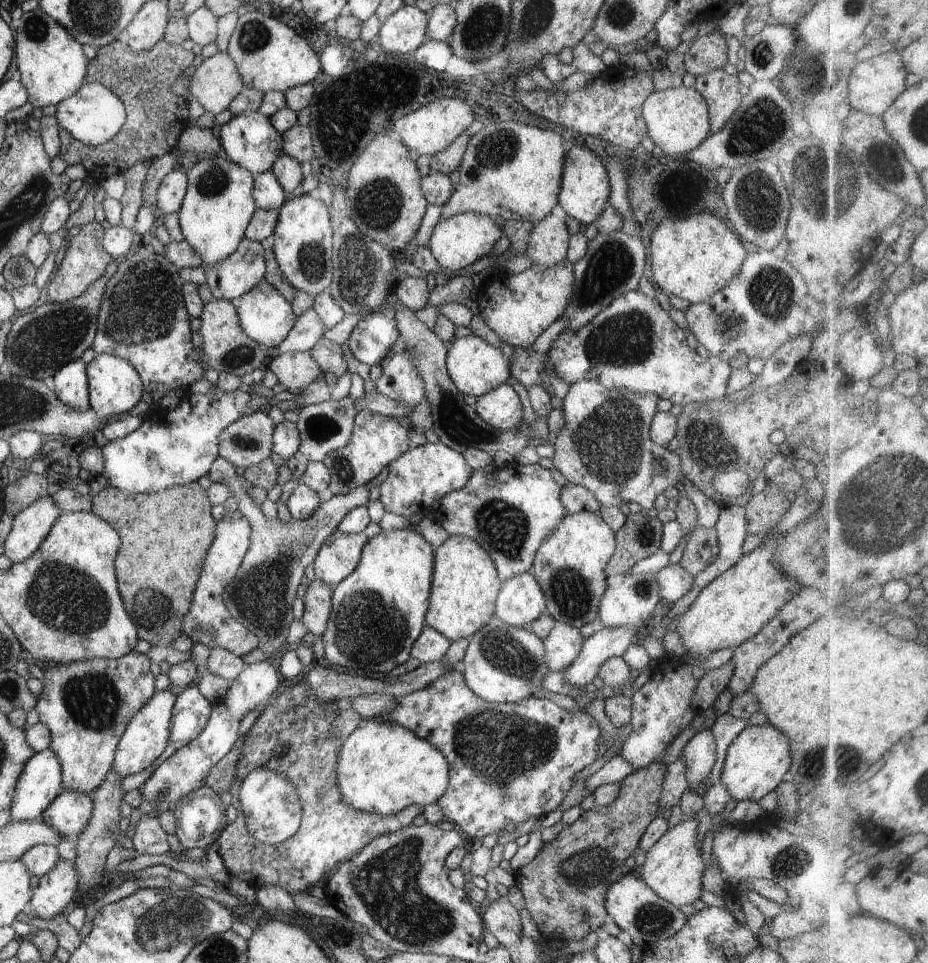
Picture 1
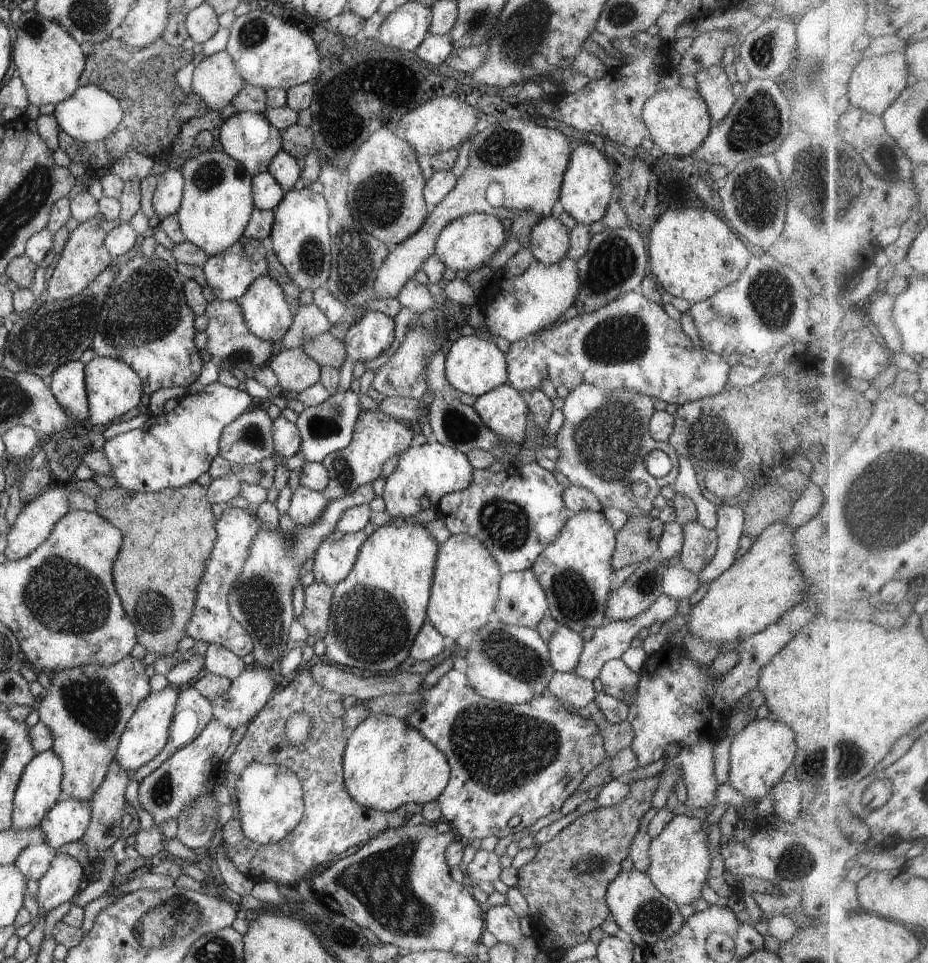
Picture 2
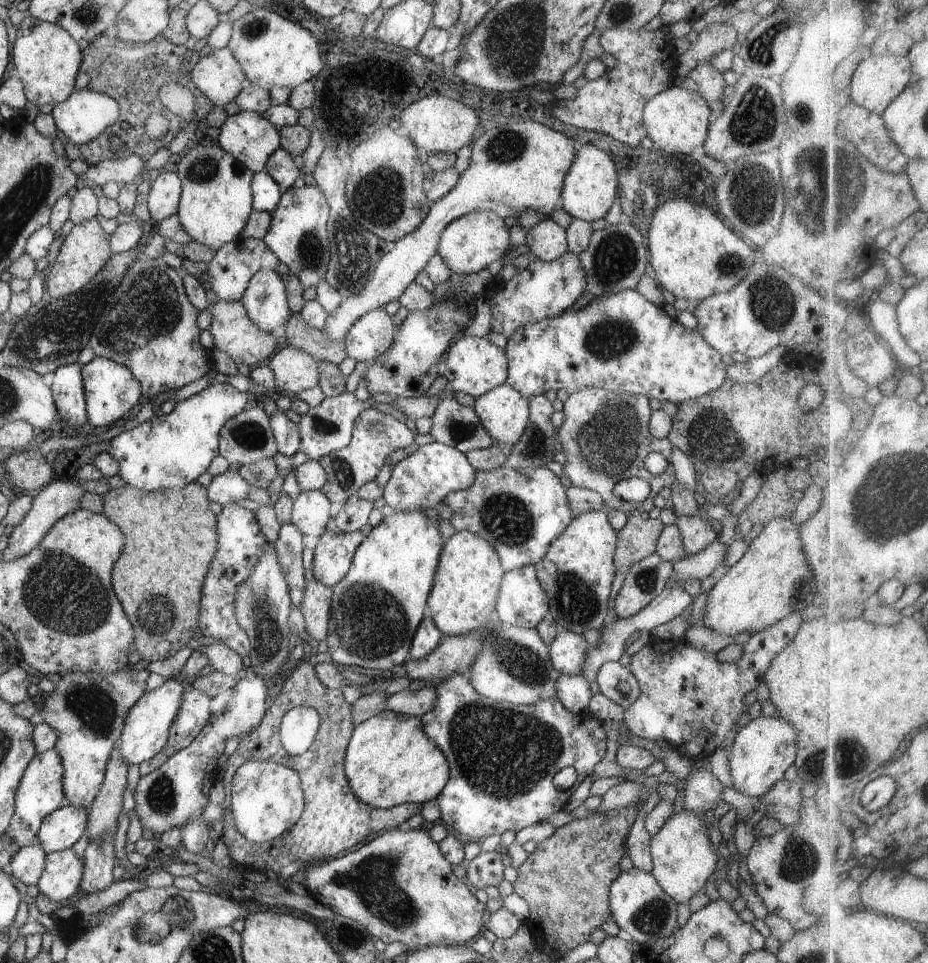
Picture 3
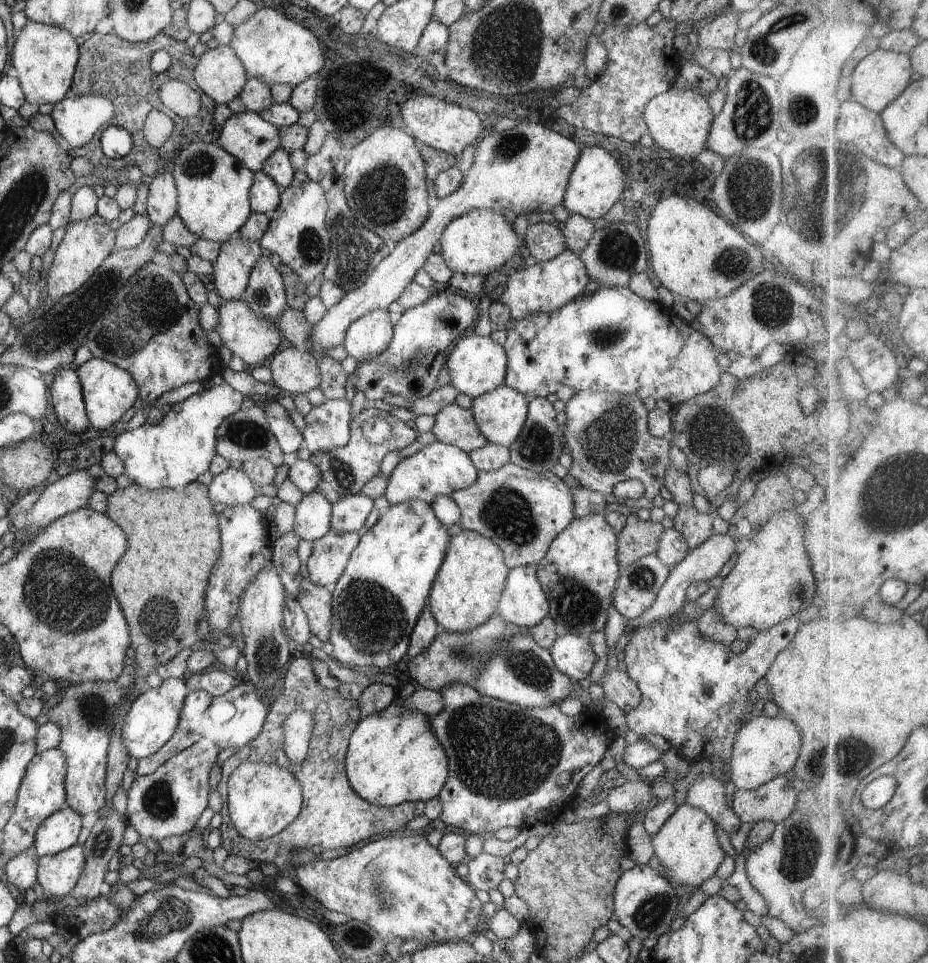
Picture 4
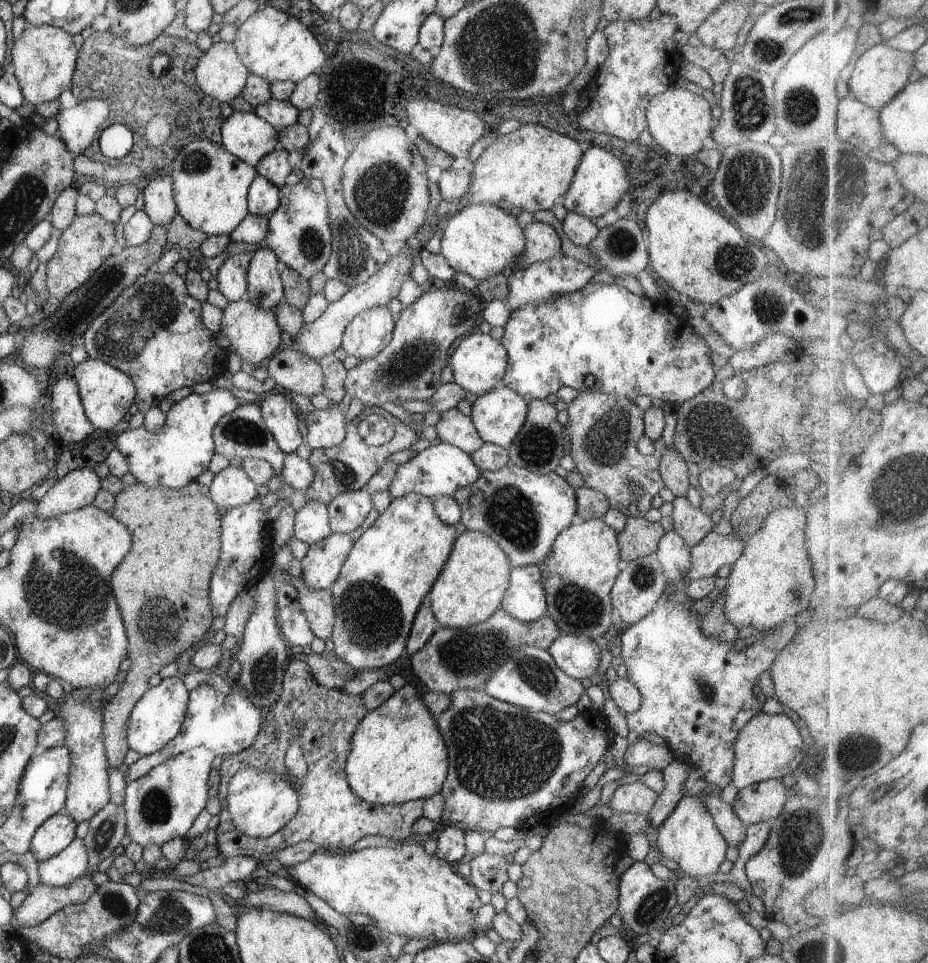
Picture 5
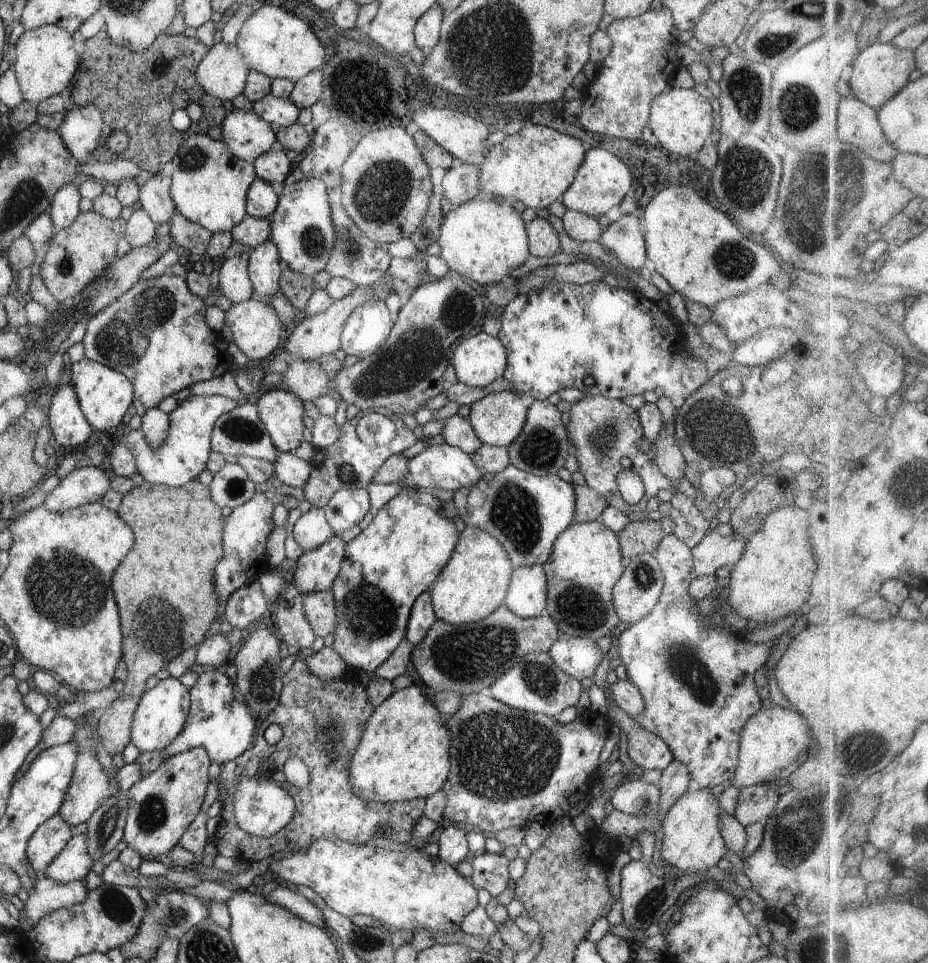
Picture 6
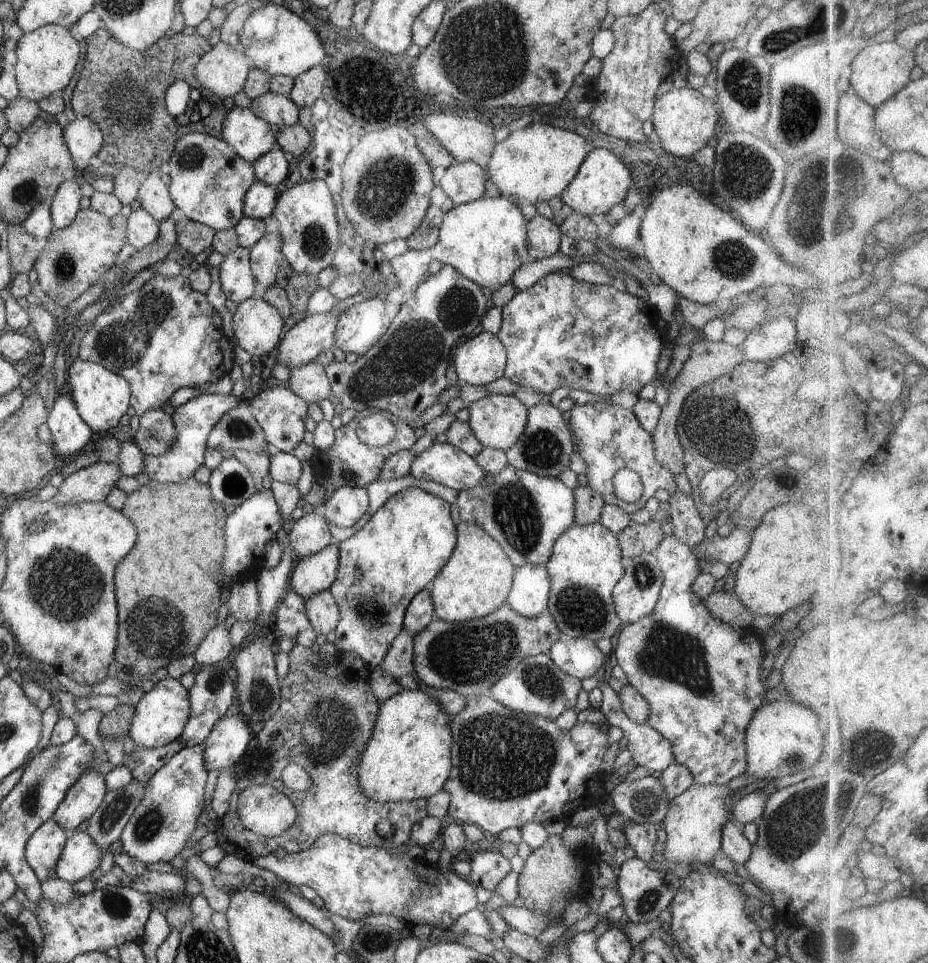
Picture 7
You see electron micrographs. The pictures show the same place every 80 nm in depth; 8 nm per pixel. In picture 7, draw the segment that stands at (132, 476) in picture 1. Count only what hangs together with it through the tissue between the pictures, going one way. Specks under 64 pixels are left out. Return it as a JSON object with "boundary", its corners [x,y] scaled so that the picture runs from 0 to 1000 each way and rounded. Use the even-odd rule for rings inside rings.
{"boundary":[[[218,408],[200,417],[200,420],[190,423],[184,432],[191,449],[186,463],[181,470],[173,475],[156,472],[154,490],[159,492],[164,499],[177,503],[192,503],[207,495],[220,480],[219,474],[225,449],[247,426],[256,422],[259,414],[250,408],[247,410]]]}

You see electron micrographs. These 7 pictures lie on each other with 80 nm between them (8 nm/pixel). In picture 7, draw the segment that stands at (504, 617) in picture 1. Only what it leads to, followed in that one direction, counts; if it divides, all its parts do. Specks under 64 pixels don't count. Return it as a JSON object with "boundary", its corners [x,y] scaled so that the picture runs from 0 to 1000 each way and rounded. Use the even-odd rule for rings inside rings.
{"boundary":[[[587,587],[555,589],[554,602],[545,625],[560,640],[575,642],[589,632],[594,602]]]}

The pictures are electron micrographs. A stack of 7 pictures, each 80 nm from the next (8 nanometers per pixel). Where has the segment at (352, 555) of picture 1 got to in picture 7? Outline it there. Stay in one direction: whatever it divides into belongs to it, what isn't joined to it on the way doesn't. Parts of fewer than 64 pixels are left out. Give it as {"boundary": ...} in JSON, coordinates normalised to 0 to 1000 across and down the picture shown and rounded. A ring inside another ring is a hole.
{"boundary":[[[365,565],[353,566],[341,575],[320,582],[315,591],[310,611],[331,624],[355,611],[363,599]]]}

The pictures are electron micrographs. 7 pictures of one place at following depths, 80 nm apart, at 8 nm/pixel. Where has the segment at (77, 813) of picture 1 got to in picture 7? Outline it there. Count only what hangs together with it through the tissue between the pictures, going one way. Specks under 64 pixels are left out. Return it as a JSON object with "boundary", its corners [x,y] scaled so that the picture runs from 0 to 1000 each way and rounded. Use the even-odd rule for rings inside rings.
{"boundary":[[[54,852],[27,876],[27,892],[44,916],[61,912],[60,898],[72,870],[71,863]]]}

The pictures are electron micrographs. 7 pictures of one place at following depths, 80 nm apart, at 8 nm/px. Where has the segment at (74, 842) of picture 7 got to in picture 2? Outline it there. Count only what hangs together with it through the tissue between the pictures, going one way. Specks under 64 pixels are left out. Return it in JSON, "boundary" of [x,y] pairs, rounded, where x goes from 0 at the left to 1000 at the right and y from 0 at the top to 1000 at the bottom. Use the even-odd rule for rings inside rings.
{"boundary":[[[61,885],[54,901],[41,913],[39,936],[51,947],[78,935],[86,925],[88,910],[94,907],[88,896],[78,889]]]}

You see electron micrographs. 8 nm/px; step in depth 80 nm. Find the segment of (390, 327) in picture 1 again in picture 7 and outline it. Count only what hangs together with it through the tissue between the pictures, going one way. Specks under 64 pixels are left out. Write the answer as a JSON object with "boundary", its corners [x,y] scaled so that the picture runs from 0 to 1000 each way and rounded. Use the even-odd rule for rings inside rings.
{"boundary":[[[409,307],[395,309],[392,312],[385,310],[383,317],[375,319],[363,330],[363,340],[360,346],[361,360],[366,361],[372,367],[384,366],[384,368],[391,369],[413,347],[416,347],[420,339],[421,331],[416,326],[415,312]]]}

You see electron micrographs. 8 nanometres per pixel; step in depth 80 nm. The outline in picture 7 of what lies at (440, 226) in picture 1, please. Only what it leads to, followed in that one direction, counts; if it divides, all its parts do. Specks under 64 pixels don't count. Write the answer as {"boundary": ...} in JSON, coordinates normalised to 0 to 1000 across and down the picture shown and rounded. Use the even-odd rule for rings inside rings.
{"boundary":[[[539,202],[528,206],[522,204],[505,211],[490,213],[482,220],[473,239],[472,251],[467,256],[456,261],[442,259],[435,264],[425,267],[420,270],[420,274],[423,280],[423,290],[429,291],[435,303],[450,297],[453,287],[459,285],[468,270],[473,270],[478,275],[488,276],[498,287],[505,289],[517,299],[528,299],[532,303],[550,292],[554,282],[569,272],[571,268],[569,259],[568,228],[565,227],[560,215],[557,215],[554,209],[545,204]]]}

